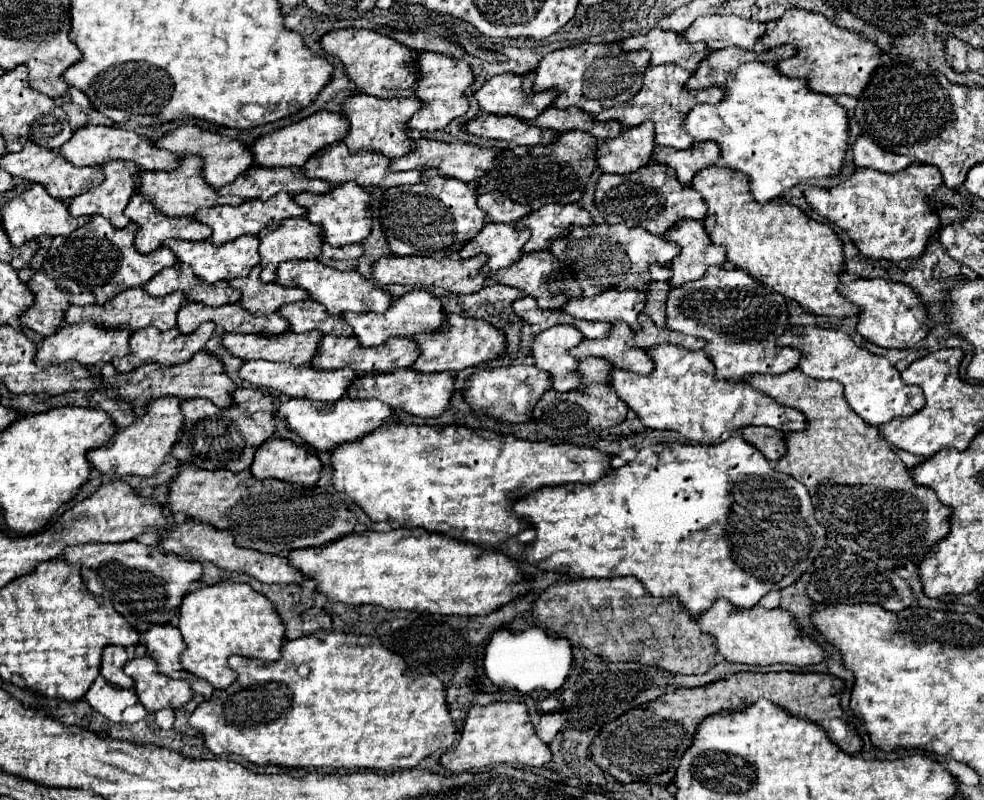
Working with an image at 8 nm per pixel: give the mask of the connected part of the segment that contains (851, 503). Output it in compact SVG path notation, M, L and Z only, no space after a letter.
M793 368L779 376L751 374L743 382L775 398L779 404L791 406L805 414L807 428L803 432L783 434L787 452L781 460L777 460L775 468L805 484L813 500L817 522L827 530L827 536L835 540L841 548L853 550L855 554L863 558L867 556L869 560L879 562L887 570L893 570L905 566L907 562L917 564L917 560L923 558L929 546L947 536L951 510L937 500L931 488L917 486L911 480L909 470L903 466L895 450L879 438L879 430L861 420L843 400L841 384L837 384L835 380L813 380L811 376L805 376L799 368Z

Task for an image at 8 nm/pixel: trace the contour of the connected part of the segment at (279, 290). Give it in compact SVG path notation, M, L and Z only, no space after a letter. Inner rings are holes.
M275 282L269 284L253 284L251 288L243 288L239 304L255 316L267 316L277 312L283 304L305 300L307 292L301 288L285 288ZM251 290L251 292L249 292Z

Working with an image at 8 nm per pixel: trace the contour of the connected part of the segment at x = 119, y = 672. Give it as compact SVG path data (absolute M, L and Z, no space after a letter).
M105 646L101 660L101 676L115 686L133 688L133 680L123 672L123 664L127 662L127 652L123 646Z

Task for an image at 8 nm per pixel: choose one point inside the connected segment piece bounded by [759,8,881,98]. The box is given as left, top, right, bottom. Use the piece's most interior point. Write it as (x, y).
(833, 61)

